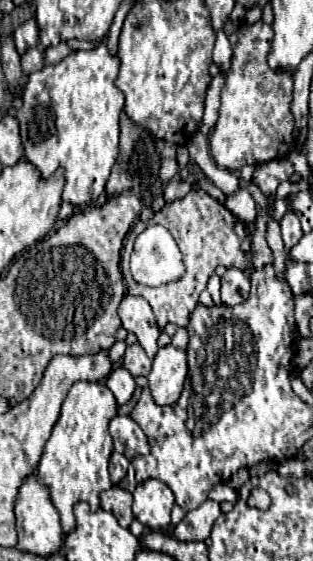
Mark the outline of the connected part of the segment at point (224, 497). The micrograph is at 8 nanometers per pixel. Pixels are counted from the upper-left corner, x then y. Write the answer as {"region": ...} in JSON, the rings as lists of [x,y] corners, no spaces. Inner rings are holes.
{"region":[[[219,485],[219,487],[213,487],[213,489],[209,491],[209,499],[217,501],[217,503],[221,503],[221,501],[231,501],[231,503],[233,503],[237,497],[231,495],[231,489],[229,489],[227,485]]]}

